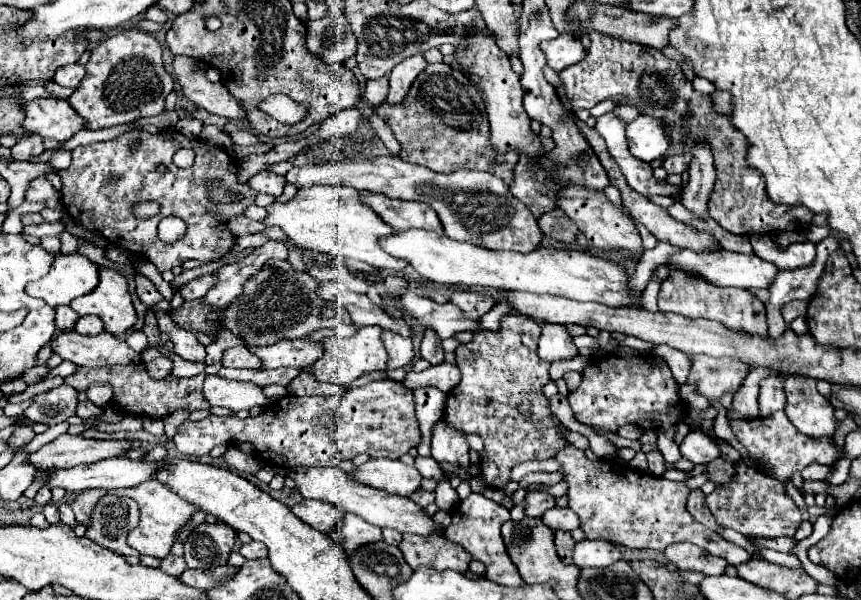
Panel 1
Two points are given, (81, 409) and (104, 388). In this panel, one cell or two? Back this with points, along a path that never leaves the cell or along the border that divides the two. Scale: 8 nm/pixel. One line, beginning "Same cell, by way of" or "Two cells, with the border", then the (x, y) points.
Two cells, with the border (88, 399), (90, 400), (90, 402), (93, 402), (94, 404), (101, 406), (103, 409)

